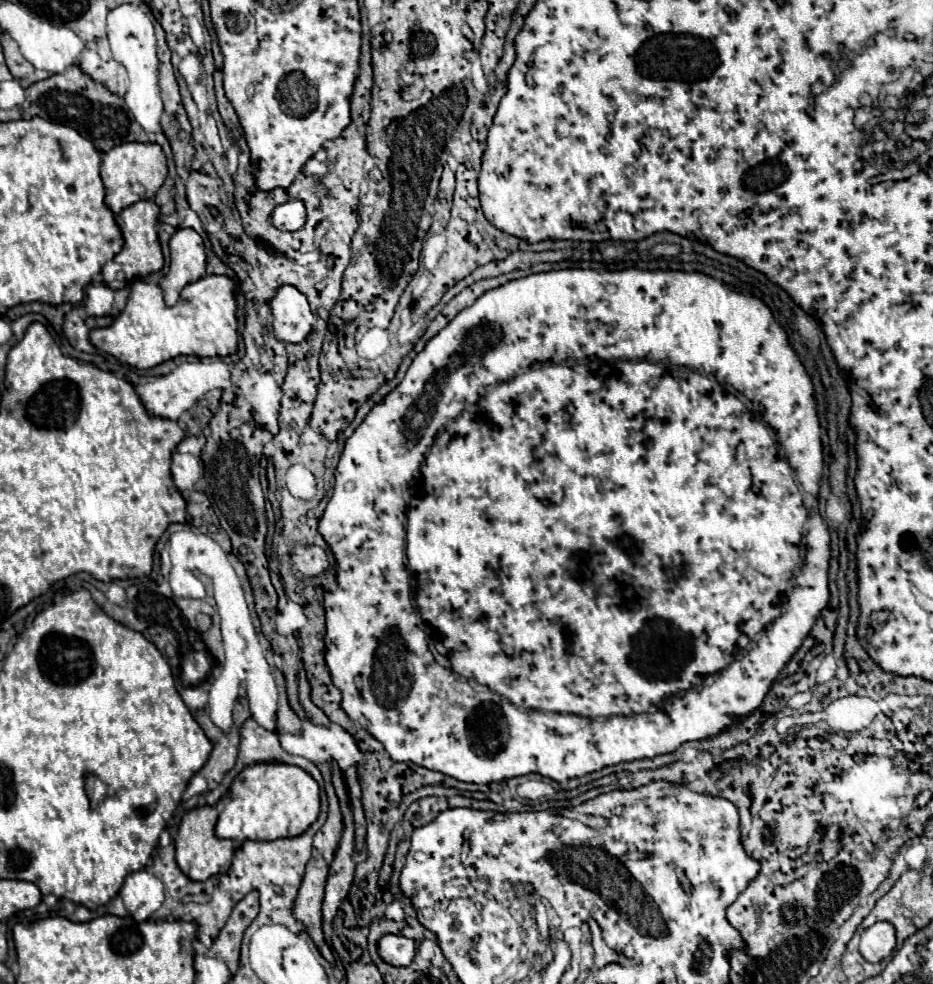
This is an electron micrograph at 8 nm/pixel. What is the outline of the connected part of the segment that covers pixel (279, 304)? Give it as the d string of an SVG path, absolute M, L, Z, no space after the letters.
M290 284L276 288L276 294L268 304L272 312L272 328L278 340L302 342L310 334L314 316L306 296L298 288Z

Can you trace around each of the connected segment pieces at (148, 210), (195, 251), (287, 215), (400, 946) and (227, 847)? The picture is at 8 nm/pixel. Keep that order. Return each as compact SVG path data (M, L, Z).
M140 200L128 208L124 208L124 212L116 214L116 222L122 230L124 246L114 256L114 260L112 258L112 264L102 270L106 286L110 286L114 290L128 286L136 278L144 278L152 272L158 272L164 266L164 256L160 250L160 242L158 242L158 206L152 200Z
M178 228L170 238L170 272L160 282L166 304L176 304L180 290L200 280L204 274L206 254L200 234L190 228Z
M288 200L276 206L272 212L272 224L276 224L276 228L280 230L294 232L302 228L304 222L306 222L306 208L300 200Z
M386 934L378 940L378 954L382 956L384 962L392 966L408 966L414 958L414 952L416 952L414 940L406 936Z
M202 806L202 808L188 810L180 820L178 834L174 838L176 864L194 882L208 880L210 876L222 874L230 868L230 862L234 856L234 842L216 838L216 834L214 834L216 820L218 820L218 810L214 806Z

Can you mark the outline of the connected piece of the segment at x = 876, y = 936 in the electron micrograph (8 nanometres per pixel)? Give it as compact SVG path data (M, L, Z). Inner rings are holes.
M876 922L860 938L860 954L868 962L880 962L896 948L896 928L890 922Z

